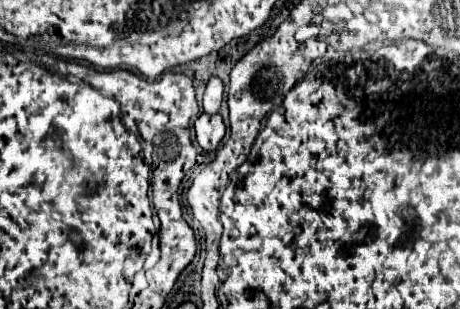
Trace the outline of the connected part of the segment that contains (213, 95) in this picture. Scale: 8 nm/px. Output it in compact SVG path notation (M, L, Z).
M212 77L206 85L206 91L204 91L204 111L206 113L218 113L220 109L220 103L222 103L222 93L224 93L224 85L222 85L222 79L218 77Z

